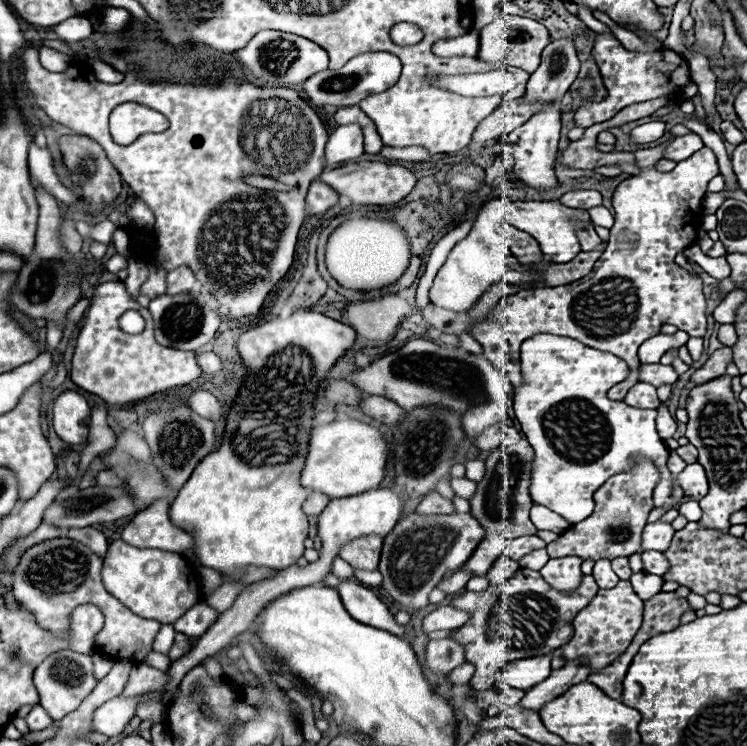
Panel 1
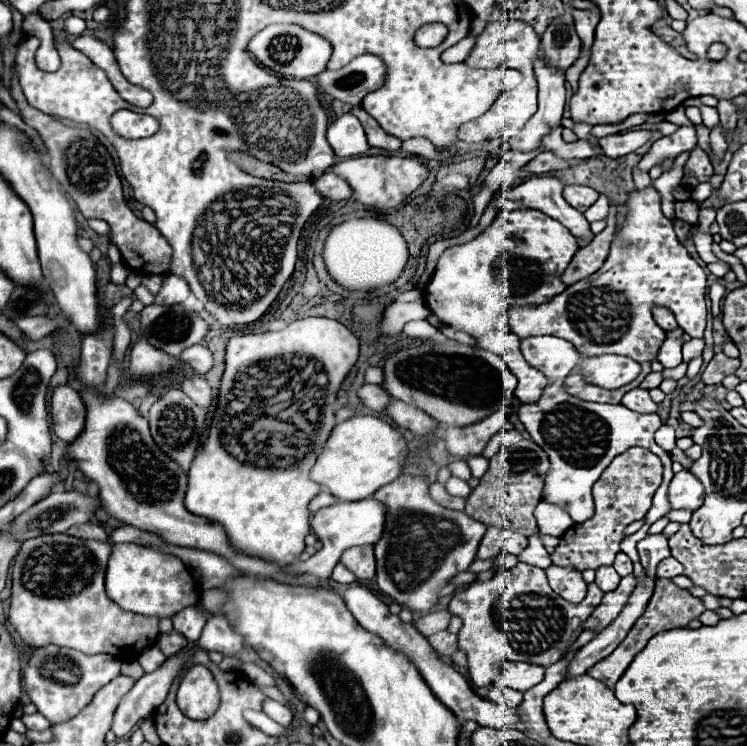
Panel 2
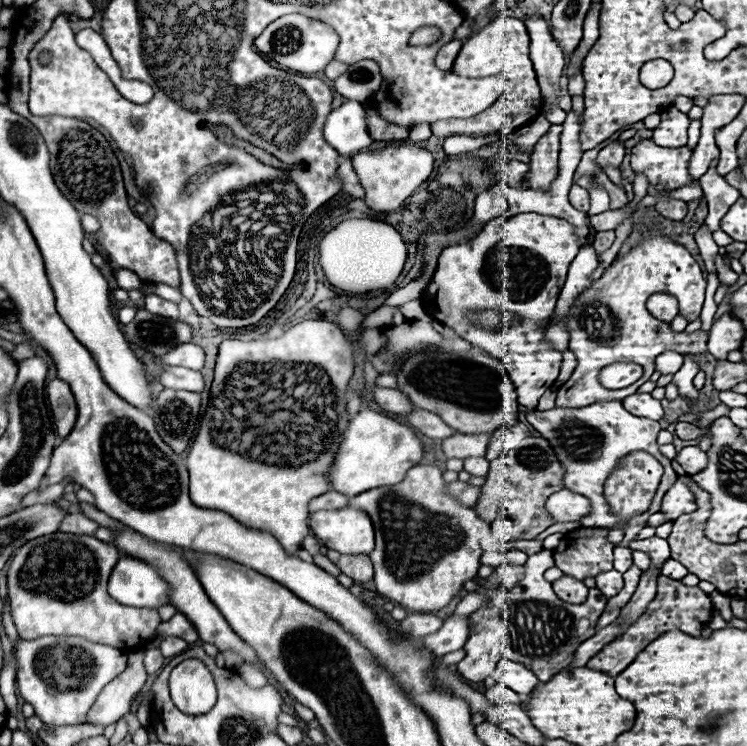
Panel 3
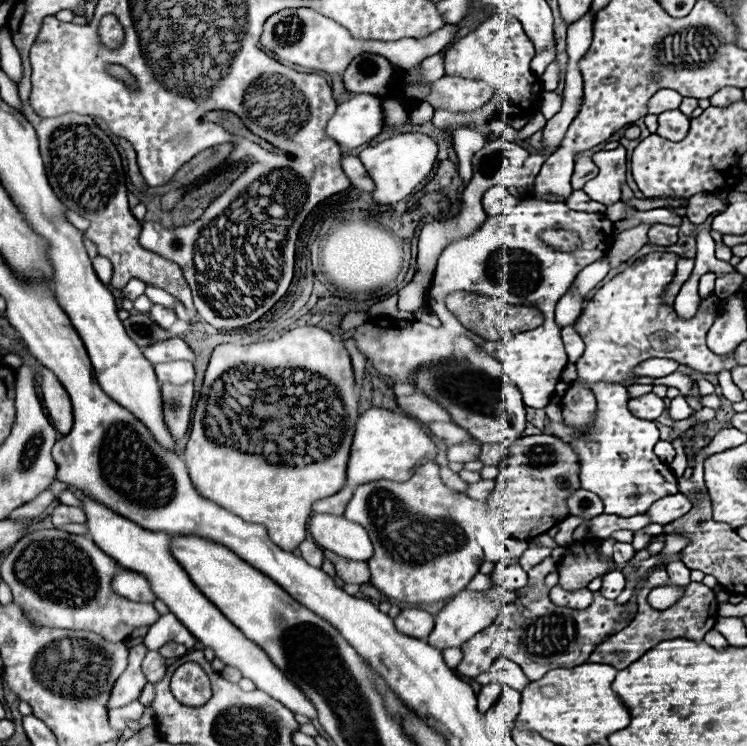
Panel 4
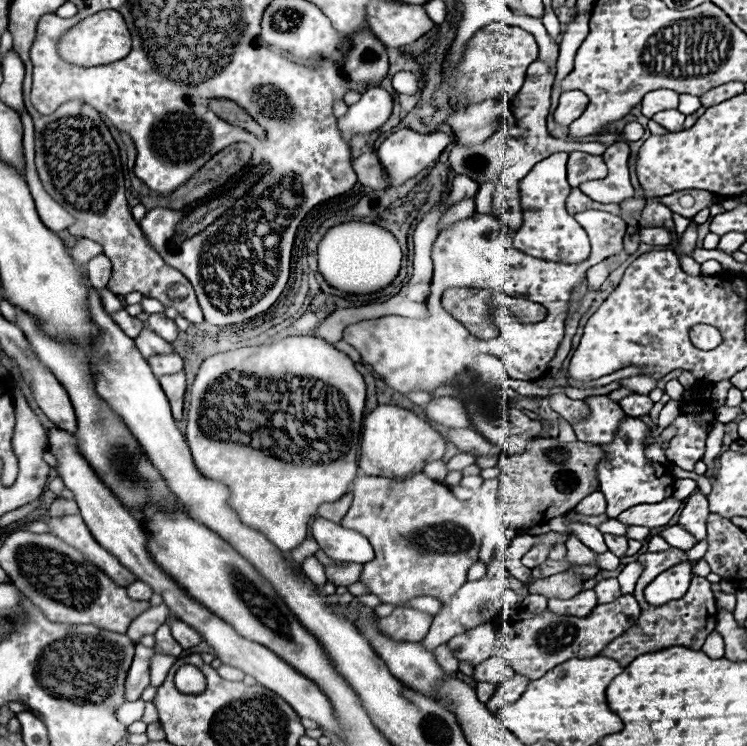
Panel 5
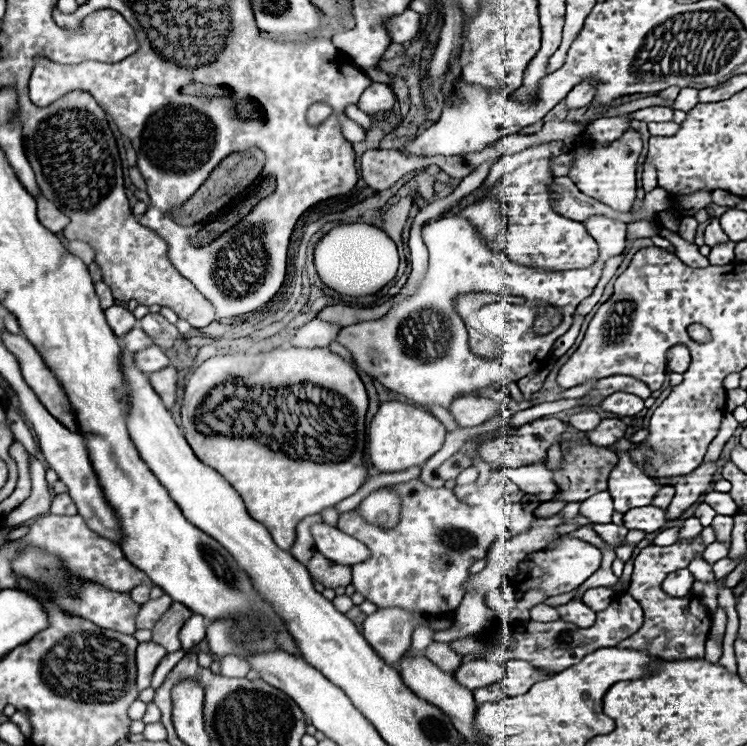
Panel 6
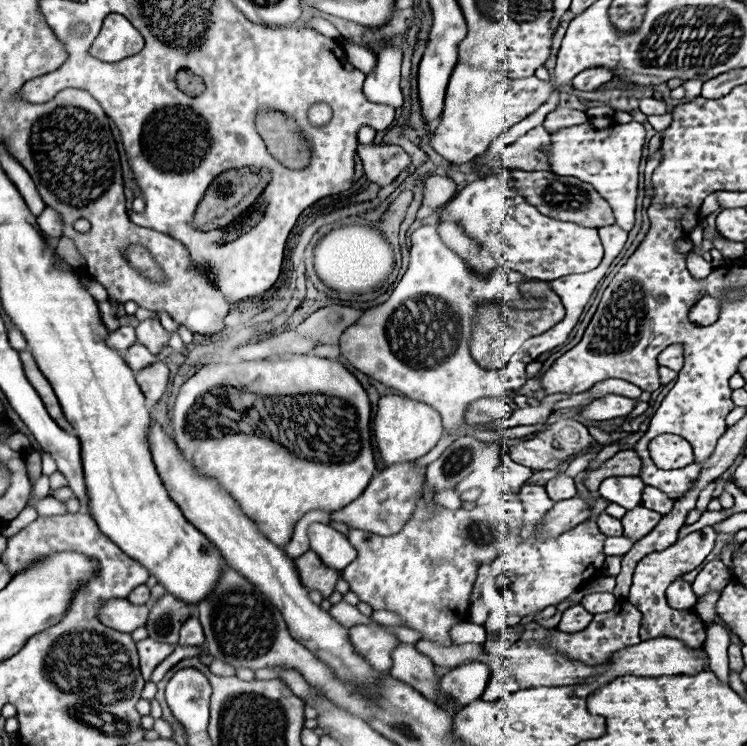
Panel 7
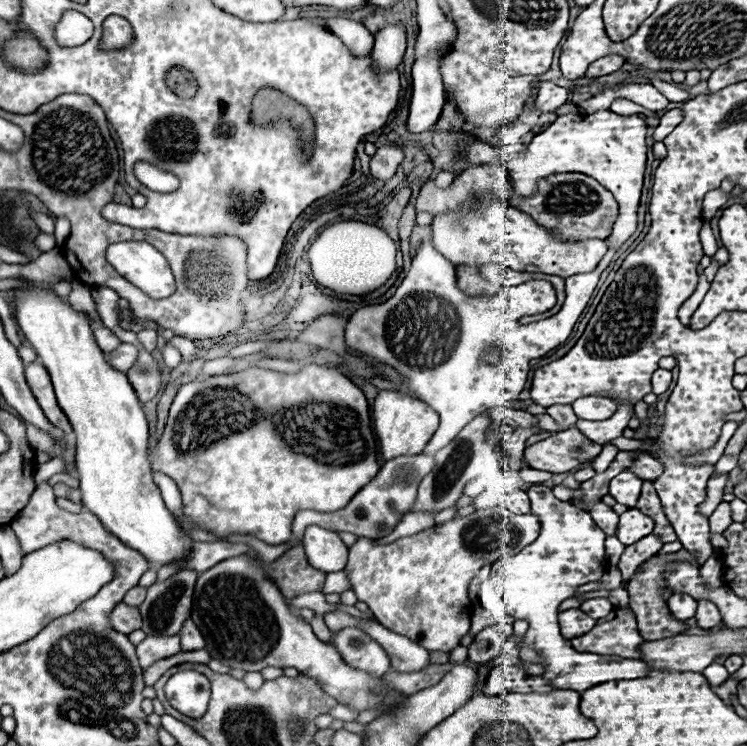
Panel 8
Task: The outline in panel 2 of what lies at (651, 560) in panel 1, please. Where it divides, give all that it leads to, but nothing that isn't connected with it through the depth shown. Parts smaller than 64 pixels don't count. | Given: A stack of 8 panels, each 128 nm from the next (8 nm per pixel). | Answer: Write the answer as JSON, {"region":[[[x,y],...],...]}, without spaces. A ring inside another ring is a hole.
{"region":[[[670,556],[670,558],[666,558],[666,560],[662,560],[662,562],[658,564],[656,576],[674,578],[674,576],[678,576],[678,574],[682,574],[682,564],[678,564],[678,562],[676,562],[672,556]]]}

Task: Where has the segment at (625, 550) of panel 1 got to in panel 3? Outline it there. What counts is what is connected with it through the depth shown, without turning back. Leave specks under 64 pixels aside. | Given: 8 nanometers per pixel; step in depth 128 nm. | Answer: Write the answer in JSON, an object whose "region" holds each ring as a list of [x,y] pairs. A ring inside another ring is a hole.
{"region":[[[636,450],[636,452],[630,452],[628,456],[624,456],[614,466],[612,474],[604,482],[604,498],[610,506],[610,512],[618,520],[630,520],[630,518],[640,516],[642,512],[646,512],[652,504],[652,498],[656,494],[656,488],[660,484],[663,472],[662,464],[658,460],[654,460],[654,456],[650,456],[648,452]],[[576,528],[560,540],[554,550],[556,566],[576,580],[612,570],[614,544],[608,540],[610,528]]]}

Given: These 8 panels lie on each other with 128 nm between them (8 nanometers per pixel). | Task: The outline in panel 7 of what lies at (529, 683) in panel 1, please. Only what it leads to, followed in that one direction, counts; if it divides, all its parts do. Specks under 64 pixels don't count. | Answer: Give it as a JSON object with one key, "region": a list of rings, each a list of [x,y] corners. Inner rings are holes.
{"region":[[[470,662],[442,676],[442,692],[456,704],[466,706],[482,696],[490,676],[492,676],[492,666],[482,662]]]}

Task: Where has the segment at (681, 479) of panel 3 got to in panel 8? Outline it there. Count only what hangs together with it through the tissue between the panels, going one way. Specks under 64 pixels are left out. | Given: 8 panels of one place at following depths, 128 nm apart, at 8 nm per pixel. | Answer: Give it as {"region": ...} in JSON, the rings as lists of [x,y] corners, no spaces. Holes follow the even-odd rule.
{"region":[[[630,508],[620,516],[616,536],[624,546],[630,546],[630,544],[638,542],[640,538],[652,534],[652,530],[654,530],[654,520],[646,514],[642,514],[640,510]]]}

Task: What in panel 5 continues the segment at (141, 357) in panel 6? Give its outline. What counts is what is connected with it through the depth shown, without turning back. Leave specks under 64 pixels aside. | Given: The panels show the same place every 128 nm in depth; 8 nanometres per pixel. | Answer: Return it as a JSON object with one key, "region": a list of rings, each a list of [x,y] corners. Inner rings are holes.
{"region":[[[174,354],[174,356],[154,356],[148,360],[152,372],[160,378],[160,376],[166,376],[166,374],[176,374],[180,370],[184,370],[184,360]]]}

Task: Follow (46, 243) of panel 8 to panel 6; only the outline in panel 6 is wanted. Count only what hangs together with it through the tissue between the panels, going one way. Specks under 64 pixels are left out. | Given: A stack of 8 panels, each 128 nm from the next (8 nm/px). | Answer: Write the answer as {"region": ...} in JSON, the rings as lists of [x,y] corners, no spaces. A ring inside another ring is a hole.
{"region":[[[38,192],[38,220],[42,222],[42,226],[46,226],[50,232],[58,234],[62,232],[68,224],[70,224],[70,218],[64,216],[52,202],[46,200],[46,196],[42,196],[42,192]]]}

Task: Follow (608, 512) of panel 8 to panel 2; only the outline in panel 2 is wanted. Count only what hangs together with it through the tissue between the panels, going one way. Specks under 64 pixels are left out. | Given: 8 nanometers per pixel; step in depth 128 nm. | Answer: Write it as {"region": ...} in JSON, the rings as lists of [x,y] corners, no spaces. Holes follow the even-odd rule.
{"region":[[[618,552],[618,554],[616,554],[616,560],[614,560],[612,568],[614,568],[620,576],[632,574],[632,562],[630,562],[630,558],[628,558],[624,552]]]}

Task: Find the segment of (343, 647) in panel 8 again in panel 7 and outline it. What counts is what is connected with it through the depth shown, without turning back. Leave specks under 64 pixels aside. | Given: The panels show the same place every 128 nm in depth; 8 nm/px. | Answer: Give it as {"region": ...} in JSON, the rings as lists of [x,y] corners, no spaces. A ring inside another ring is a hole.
{"region":[[[360,624],[350,628],[350,636],[354,636],[354,644],[358,644],[358,652],[374,664],[374,668],[382,668],[388,672],[392,668],[392,650],[400,644],[400,640],[382,624]]]}

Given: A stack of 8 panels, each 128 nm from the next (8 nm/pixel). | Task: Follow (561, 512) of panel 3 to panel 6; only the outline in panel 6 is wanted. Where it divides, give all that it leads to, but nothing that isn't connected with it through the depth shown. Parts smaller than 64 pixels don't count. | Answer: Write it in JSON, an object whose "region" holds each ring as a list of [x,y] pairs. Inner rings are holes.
{"region":[[[598,492],[584,502],[580,502],[580,514],[586,516],[592,524],[606,524],[610,522],[614,508],[610,504],[610,494],[608,492]]]}

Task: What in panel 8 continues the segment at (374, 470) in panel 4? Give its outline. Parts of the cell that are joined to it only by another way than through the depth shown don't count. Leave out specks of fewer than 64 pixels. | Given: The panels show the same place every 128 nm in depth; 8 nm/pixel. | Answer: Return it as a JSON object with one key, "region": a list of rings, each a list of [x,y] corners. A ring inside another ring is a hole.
{"region":[[[380,390],[372,414],[374,414],[374,428],[380,440],[380,454],[384,460],[422,454],[426,444],[432,440],[434,432],[438,430],[438,414],[418,398],[412,398],[402,392]]]}

